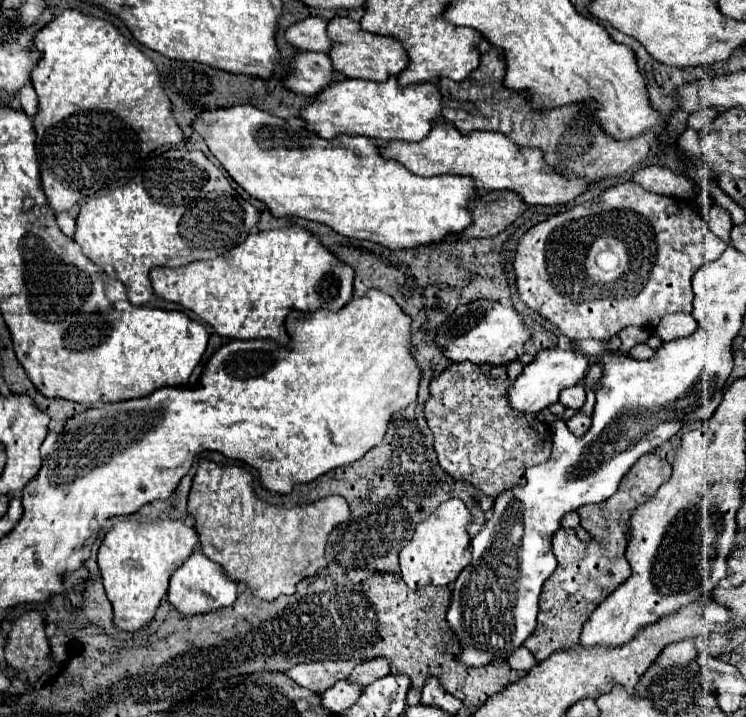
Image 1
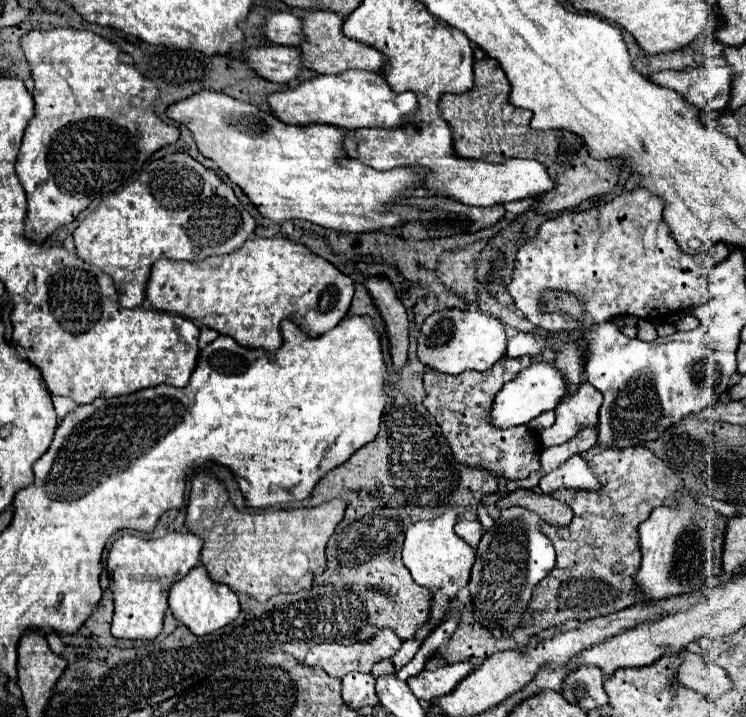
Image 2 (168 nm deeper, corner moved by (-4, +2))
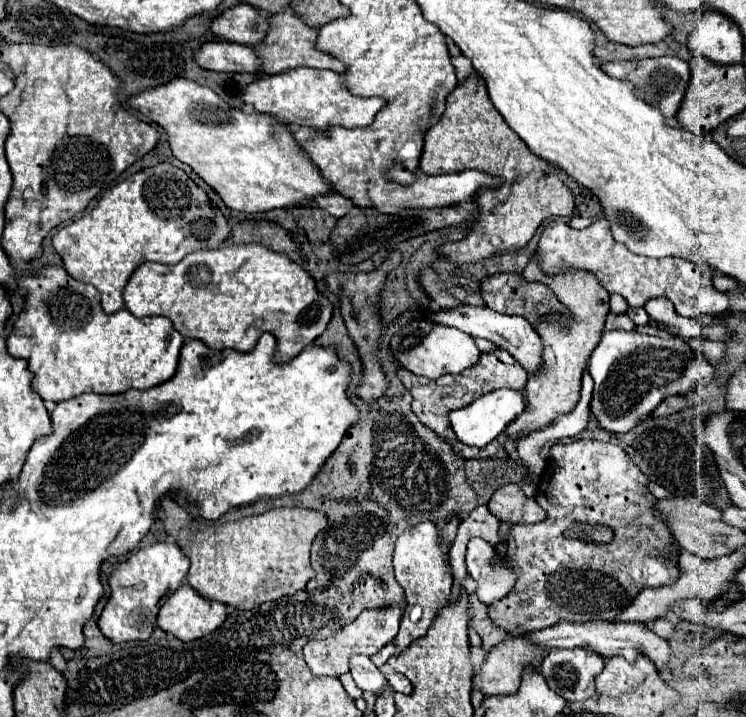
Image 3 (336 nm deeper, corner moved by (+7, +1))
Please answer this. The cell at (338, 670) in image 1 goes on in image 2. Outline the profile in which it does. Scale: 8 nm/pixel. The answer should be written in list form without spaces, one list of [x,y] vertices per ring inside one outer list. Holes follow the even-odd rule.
[[[383,628],[383,630],[377,630],[373,634],[373,638],[369,638],[367,642],[355,642],[355,644],[349,644],[349,646],[343,646],[343,644],[317,644],[315,648],[311,648],[305,656],[305,664],[307,666],[321,666],[327,674],[331,676],[337,676],[337,678],[343,678],[345,674],[357,670],[357,672],[371,672],[373,664],[377,664],[379,660],[383,658],[391,658],[399,648],[401,648],[401,638],[391,630],[391,628]]]

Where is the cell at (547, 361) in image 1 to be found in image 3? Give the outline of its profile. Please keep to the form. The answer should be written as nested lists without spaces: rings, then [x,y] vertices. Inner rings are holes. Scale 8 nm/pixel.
[[[496,389],[492,393],[486,393],[484,397],[476,399],[474,403],[470,403],[468,407],[462,407],[458,411],[450,413],[450,425],[456,433],[456,437],[466,443],[466,445],[476,445],[476,447],[484,447],[488,445],[492,439],[496,439],[500,433],[504,433],[504,429],[526,409],[526,397],[522,391],[514,391],[514,389]]]

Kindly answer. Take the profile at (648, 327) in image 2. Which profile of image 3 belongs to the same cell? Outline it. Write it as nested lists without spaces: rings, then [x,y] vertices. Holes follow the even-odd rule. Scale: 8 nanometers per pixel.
[[[638,307],[638,309],[628,309],[626,315],[632,319],[632,323],[634,323],[636,327],[646,327],[646,325],[650,323],[650,317],[648,317],[648,313],[646,313],[642,307]]]

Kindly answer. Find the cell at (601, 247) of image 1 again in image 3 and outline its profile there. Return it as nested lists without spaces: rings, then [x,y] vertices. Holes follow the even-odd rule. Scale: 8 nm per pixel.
[[[598,219],[586,229],[572,229],[568,223],[552,221],[544,227],[536,257],[540,261],[542,273],[548,277],[556,277],[568,269],[582,269],[592,273],[600,285],[612,295],[618,293],[626,299],[628,307],[644,307],[646,301],[664,297],[674,303],[674,309],[682,317],[700,317],[710,313],[720,313],[730,307],[728,297],[712,285],[712,267],[710,265],[696,265],[686,259],[652,259],[652,257],[640,257],[626,249],[626,245],[614,241],[608,219]]]

